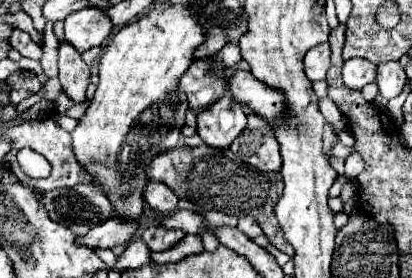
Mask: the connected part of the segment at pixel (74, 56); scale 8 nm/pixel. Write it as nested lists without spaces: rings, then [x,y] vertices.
[[[62,43],[60,45],[60,59],[58,59],[58,65],[60,65],[60,83],[66,91],[66,95],[76,101],[76,103],[82,103],[86,101],[86,87],[90,85],[90,67],[82,61],[80,53],[68,45],[68,43]]]

